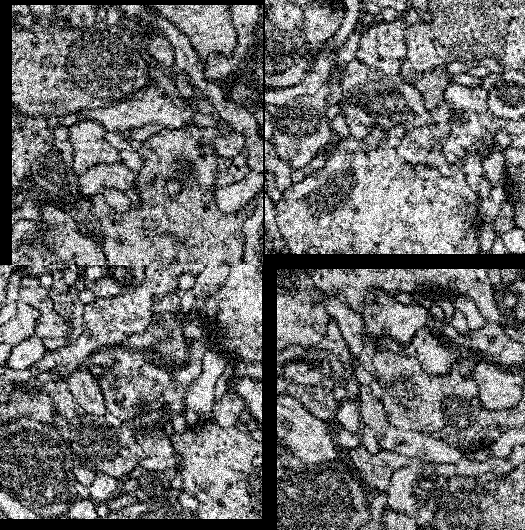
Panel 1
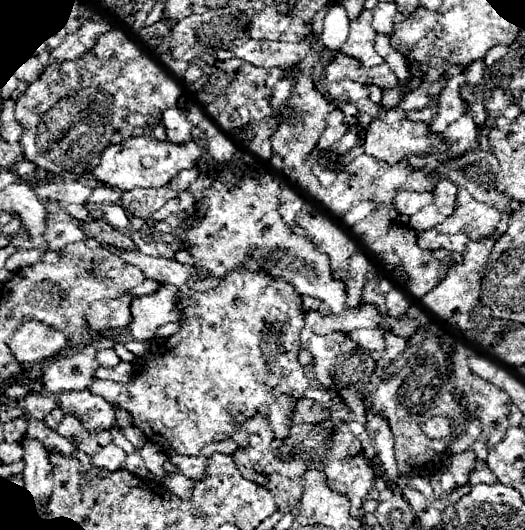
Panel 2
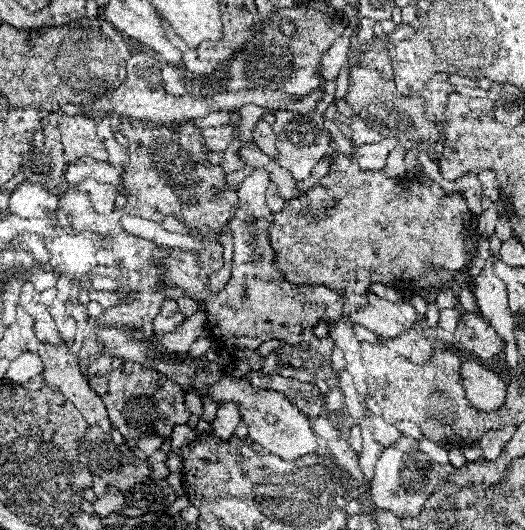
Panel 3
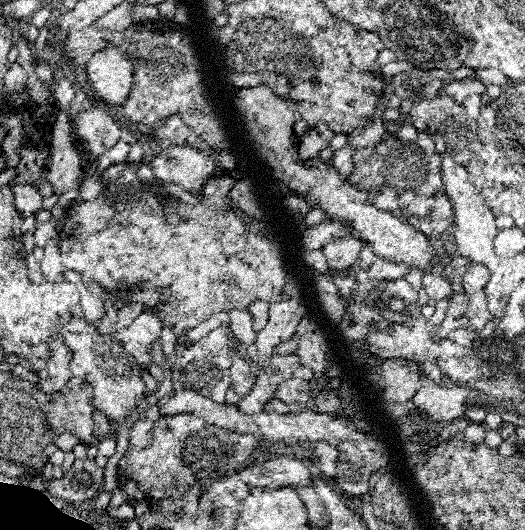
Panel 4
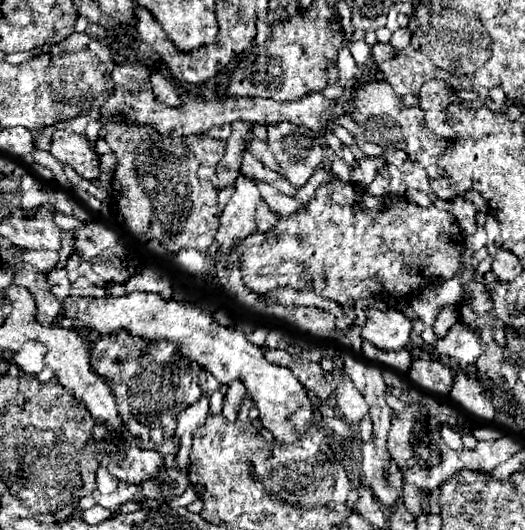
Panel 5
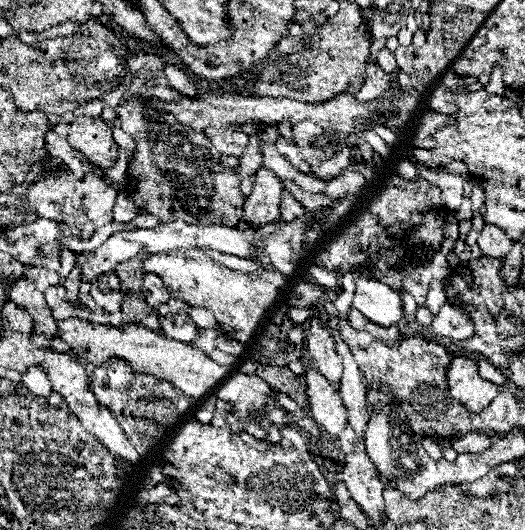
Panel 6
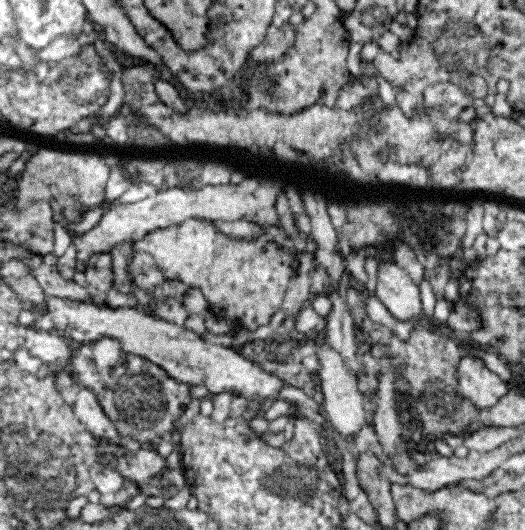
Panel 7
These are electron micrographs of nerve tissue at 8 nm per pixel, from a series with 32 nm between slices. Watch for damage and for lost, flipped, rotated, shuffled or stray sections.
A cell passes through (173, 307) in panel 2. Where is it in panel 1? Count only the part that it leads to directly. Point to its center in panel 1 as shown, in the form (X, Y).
(386, 317)

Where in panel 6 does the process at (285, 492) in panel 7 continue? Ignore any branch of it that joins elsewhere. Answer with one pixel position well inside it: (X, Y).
(281, 497)

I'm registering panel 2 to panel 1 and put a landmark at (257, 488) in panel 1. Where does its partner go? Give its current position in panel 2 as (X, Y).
(100, 95)

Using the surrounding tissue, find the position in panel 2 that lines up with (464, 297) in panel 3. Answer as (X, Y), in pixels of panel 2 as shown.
(112, 388)

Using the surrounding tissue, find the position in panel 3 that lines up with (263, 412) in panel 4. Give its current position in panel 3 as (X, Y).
(236, 110)

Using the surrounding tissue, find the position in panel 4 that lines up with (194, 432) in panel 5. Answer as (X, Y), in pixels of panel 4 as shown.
(366, 125)

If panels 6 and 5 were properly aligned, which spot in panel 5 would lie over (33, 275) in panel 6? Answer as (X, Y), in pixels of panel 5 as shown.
(33, 258)

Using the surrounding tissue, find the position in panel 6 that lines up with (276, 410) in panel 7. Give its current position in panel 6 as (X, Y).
(261, 412)

